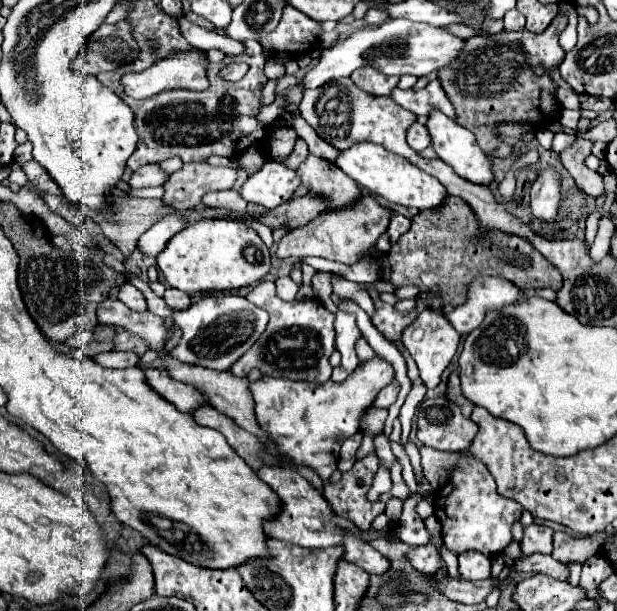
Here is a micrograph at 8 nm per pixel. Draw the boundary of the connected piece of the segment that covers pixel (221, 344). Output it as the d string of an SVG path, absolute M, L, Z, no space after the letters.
M150 288L144 292L144 296L150 312L158 316L170 316L176 322L176 326L182 330L178 344L170 350L170 356L176 358L178 362L204 366L218 372L230 370L232 364L252 348L252 344L260 338L260 334L268 324L266 312L240 296L218 296L218 298L206 296L200 302L192 304L188 310L180 310L180 312L168 308L166 302L154 296Z

